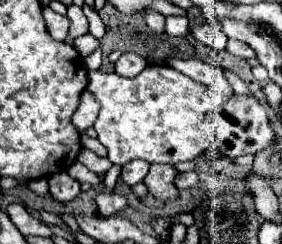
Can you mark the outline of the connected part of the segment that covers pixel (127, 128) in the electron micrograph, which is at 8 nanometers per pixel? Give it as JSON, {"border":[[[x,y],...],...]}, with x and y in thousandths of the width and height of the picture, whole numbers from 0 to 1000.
{"border":[[[528,262],[493,311],[479,320],[443,320],[422,303],[372,303],[358,287],[316,295],[309,303],[316,344],[309,369],[323,369],[344,410],[358,418],[358,459],[337,500],[337,533],[351,549],[351,582],[379,607],[387,656],[415,680],[436,680],[479,648],[521,656],[528,672],[571,664],[571,672],[628,672],[649,656],[677,656],[706,639],[713,623],[752,619],[791,574],[784,541],[816,533],[816,496],[798,459],[770,455],[762,467],[748,455],[748,369],[727,344],[706,344],[656,303],[628,295],[606,270],[585,262]]]}

